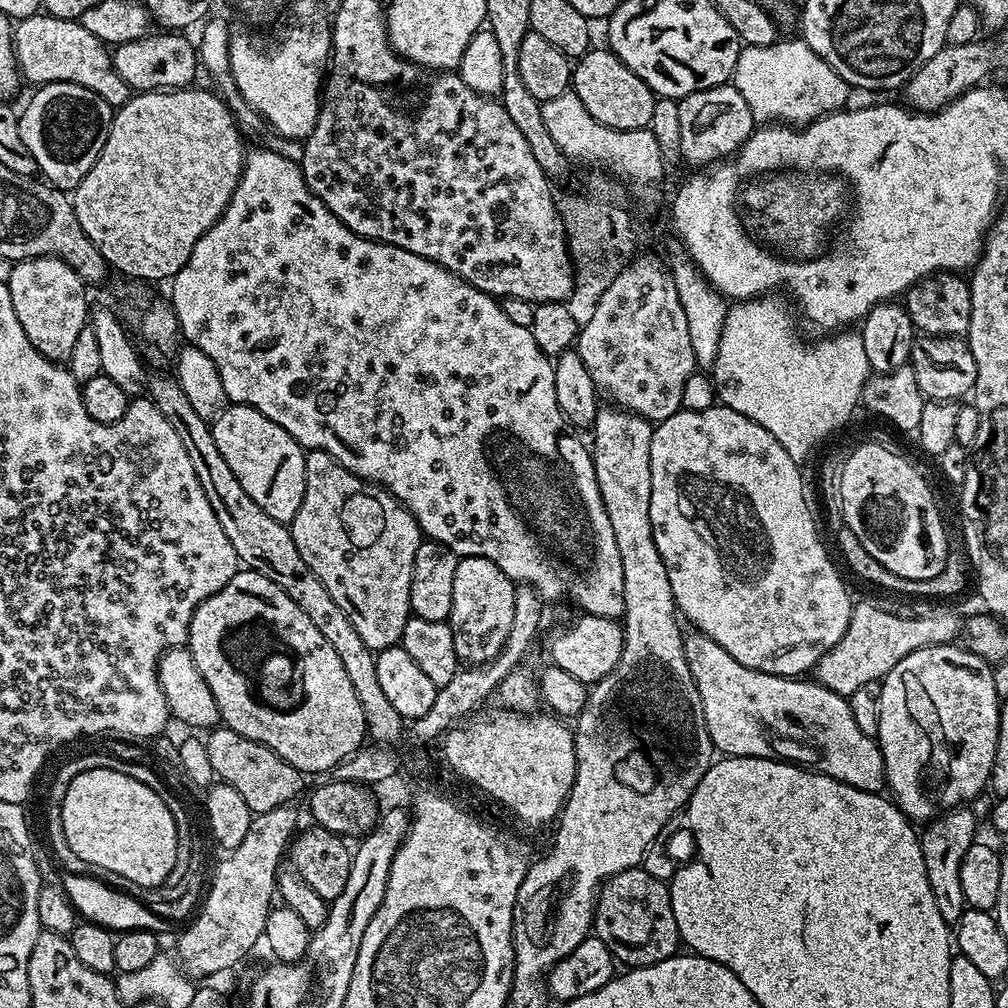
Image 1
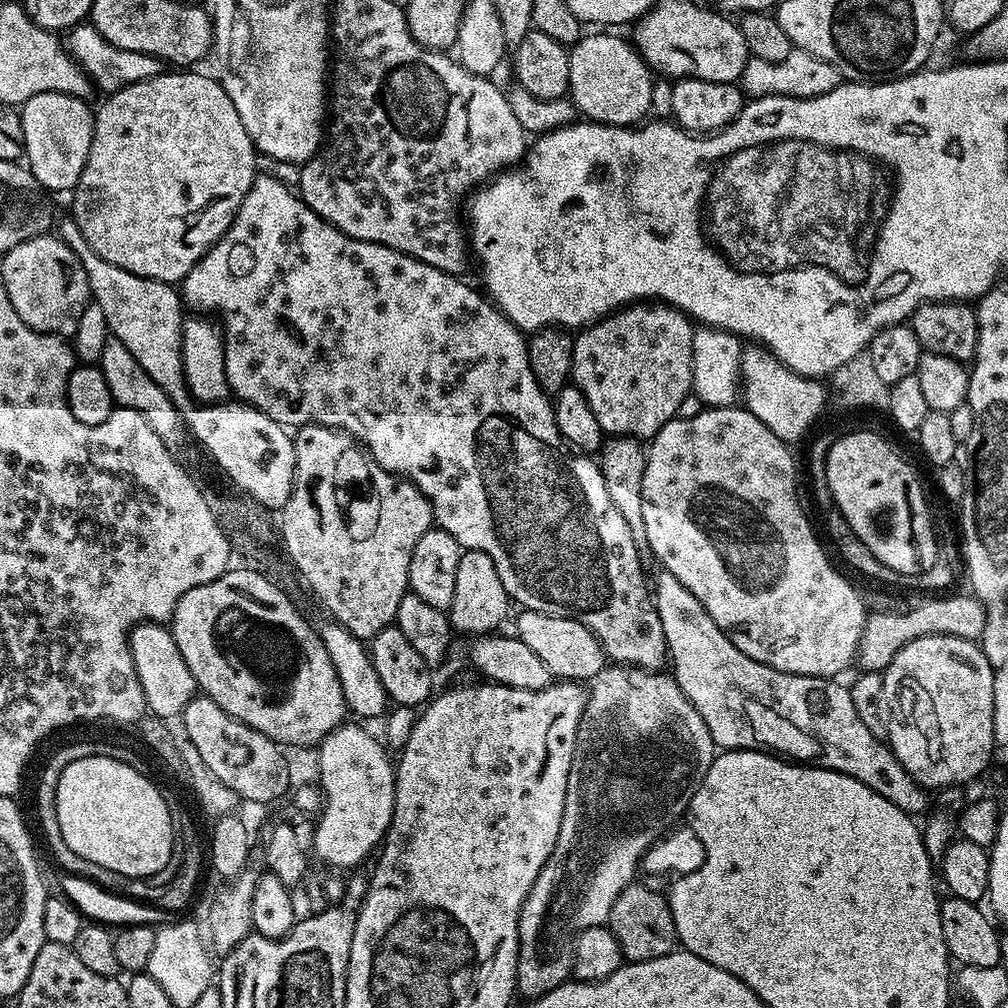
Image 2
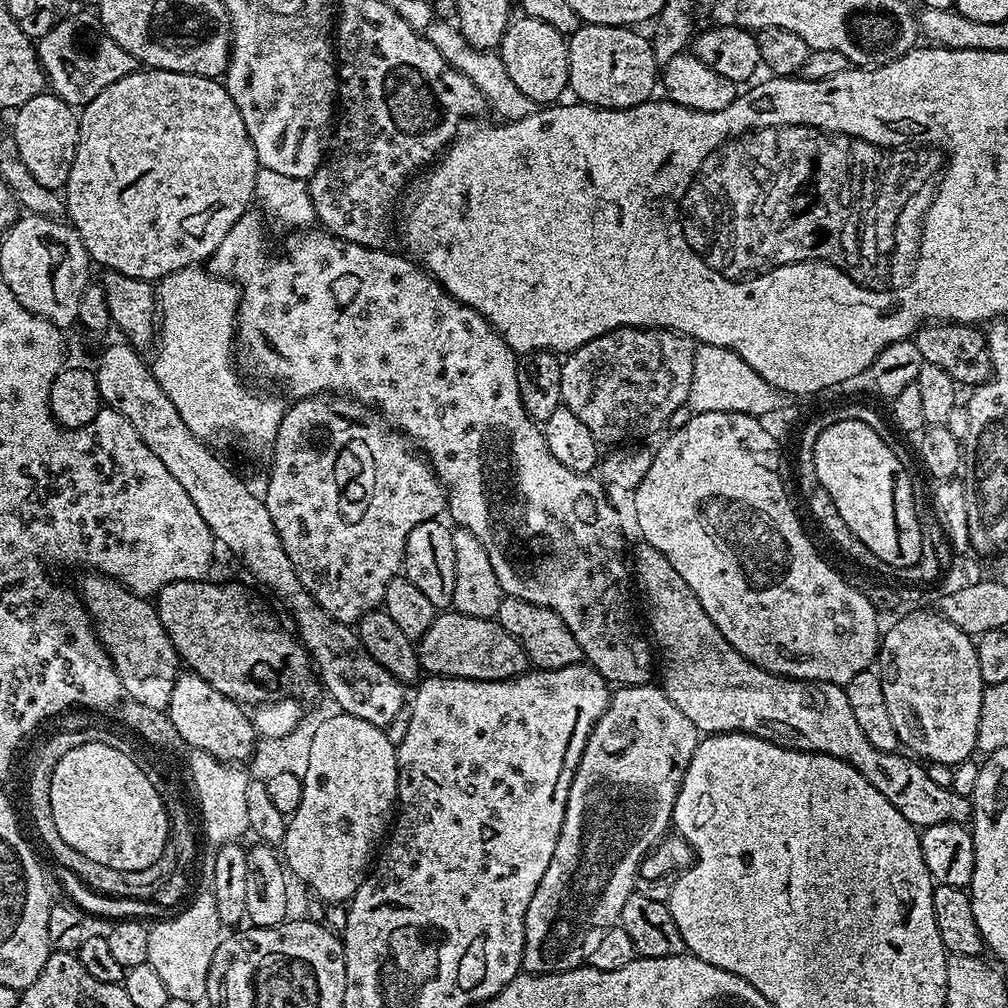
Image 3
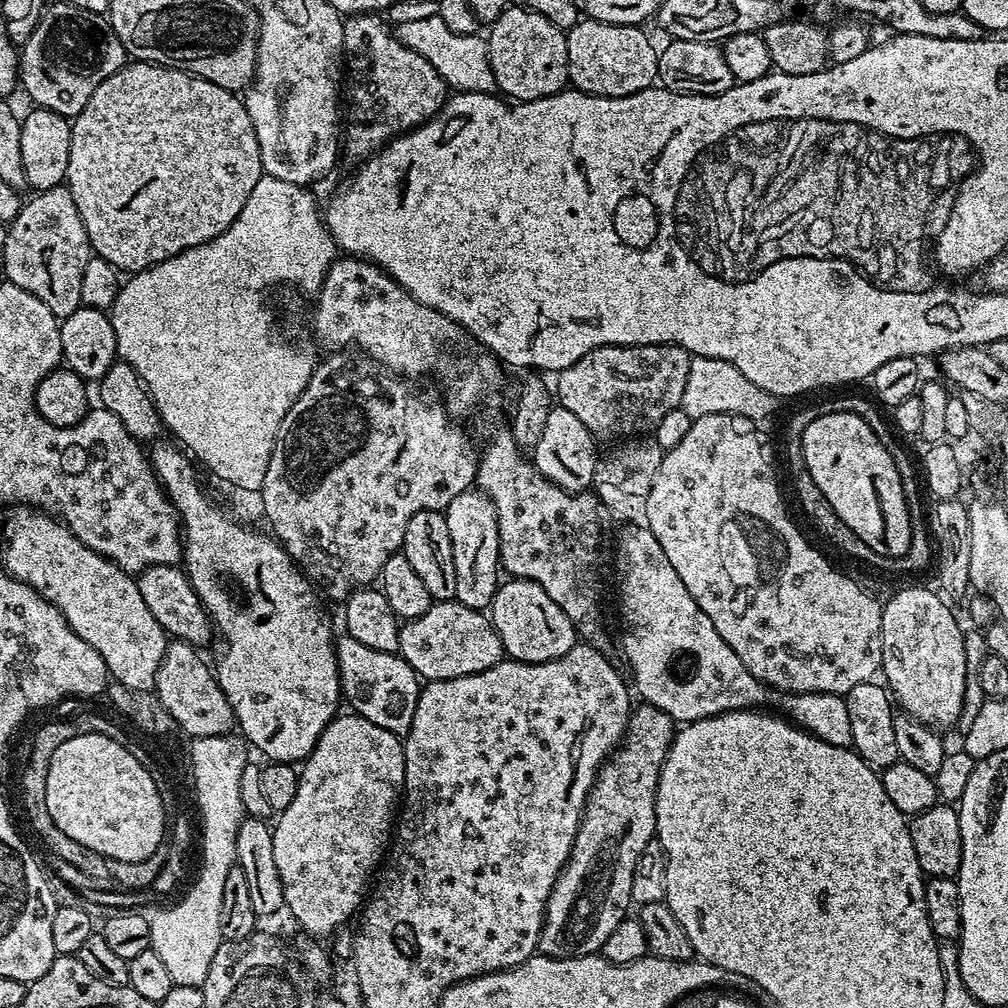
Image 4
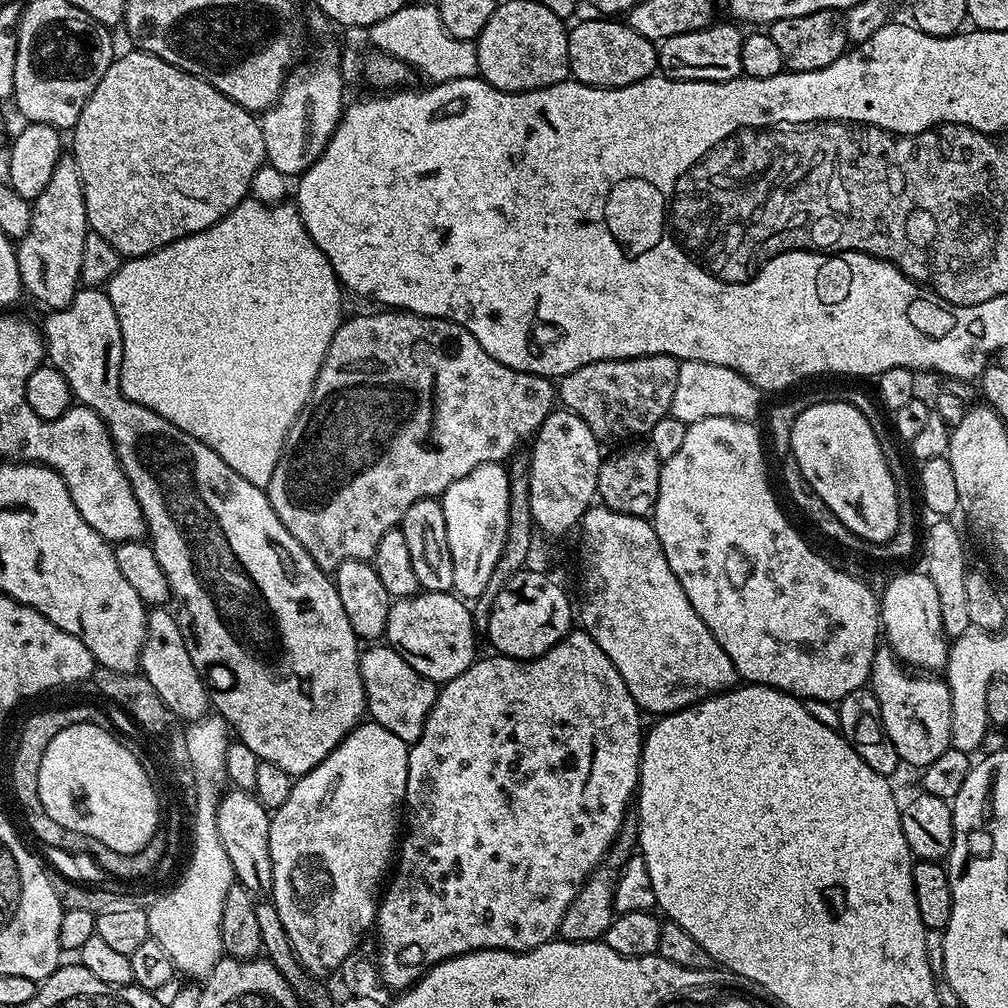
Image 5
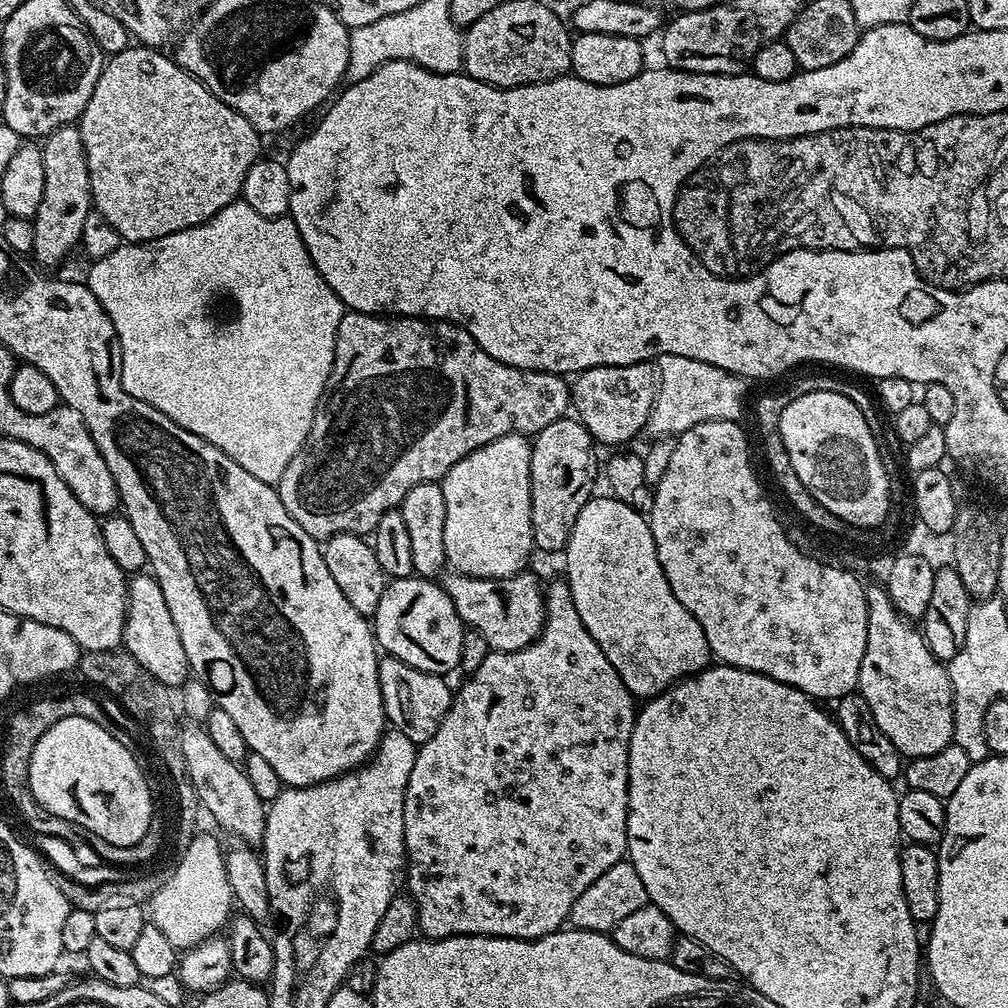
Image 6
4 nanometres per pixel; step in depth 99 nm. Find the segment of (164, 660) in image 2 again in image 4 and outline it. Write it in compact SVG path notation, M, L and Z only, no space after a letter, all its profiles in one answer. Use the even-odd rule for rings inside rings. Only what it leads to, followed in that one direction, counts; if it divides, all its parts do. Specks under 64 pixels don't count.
M12 506L7 512L4 536L8 541L4 544L2 566L8 571L8 575L21 580L23 584L29 584L63 614L74 634L78 634L82 642L90 642L90 646L94 646L94 650L102 654L102 662L106 662L109 677L115 683L130 686L130 690L153 691L170 637L158 618L150 614L150 606L146 606L135 579L113 560L107 560L102 554L90 550L90 546L86 546L75 536L63 520L31 506Z

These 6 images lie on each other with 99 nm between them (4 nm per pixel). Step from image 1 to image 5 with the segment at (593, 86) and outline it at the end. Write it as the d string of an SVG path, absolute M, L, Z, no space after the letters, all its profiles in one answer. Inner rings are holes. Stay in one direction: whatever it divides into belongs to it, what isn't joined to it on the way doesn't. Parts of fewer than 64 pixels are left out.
M596 18L571 25L568 34L568 71L571 79L595 88L621 88L653 75L658 68L658 48L642 38L627 22Z

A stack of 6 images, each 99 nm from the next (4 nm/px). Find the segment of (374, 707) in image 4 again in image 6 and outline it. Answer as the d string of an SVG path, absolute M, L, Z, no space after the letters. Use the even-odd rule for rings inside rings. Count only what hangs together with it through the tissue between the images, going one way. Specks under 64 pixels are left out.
M387 654L379 657L378 686L382 690L382 706L384 719L391 727L402 730L410 742L417 746L434 738L434 730L446 718L452 705L453 689L448 689L444 676L435 676L429 672L418 670L406 662Z

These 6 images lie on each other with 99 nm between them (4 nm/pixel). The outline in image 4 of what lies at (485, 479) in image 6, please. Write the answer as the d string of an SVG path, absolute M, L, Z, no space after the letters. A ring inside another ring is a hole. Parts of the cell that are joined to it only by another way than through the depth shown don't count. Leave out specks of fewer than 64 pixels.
M469 490L458 494L458 498L454 498L454 502L450 502L450 506L443 511L444 517L446 518L446 530L450 530L450 546L454 546L454 574L458 574L458 586L456 587L456 600L459 604L465 604L471 608L478 608L481 610L487 609L491 605L492 600L496 596L496 589L498 587L498 579L496 580L496 568L501 567L500 563L500 539L498 538L498 522L496 521L496 511L494 506L488 500L488 497L481 494L476 490Z

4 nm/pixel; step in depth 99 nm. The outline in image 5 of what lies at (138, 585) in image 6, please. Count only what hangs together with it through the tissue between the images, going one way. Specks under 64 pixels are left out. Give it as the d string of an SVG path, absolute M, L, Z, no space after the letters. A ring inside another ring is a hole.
M156 606L148 612L148 629L146 630L146 639L140 651L139 671L158 690L158 698L166 702L166 706L181 722L191 722L200 720L210 712L210 689L203 676L198 674L194 662L190 658L190 650L186 650L186 642L182 638L180 622L175 615L164 606Z

